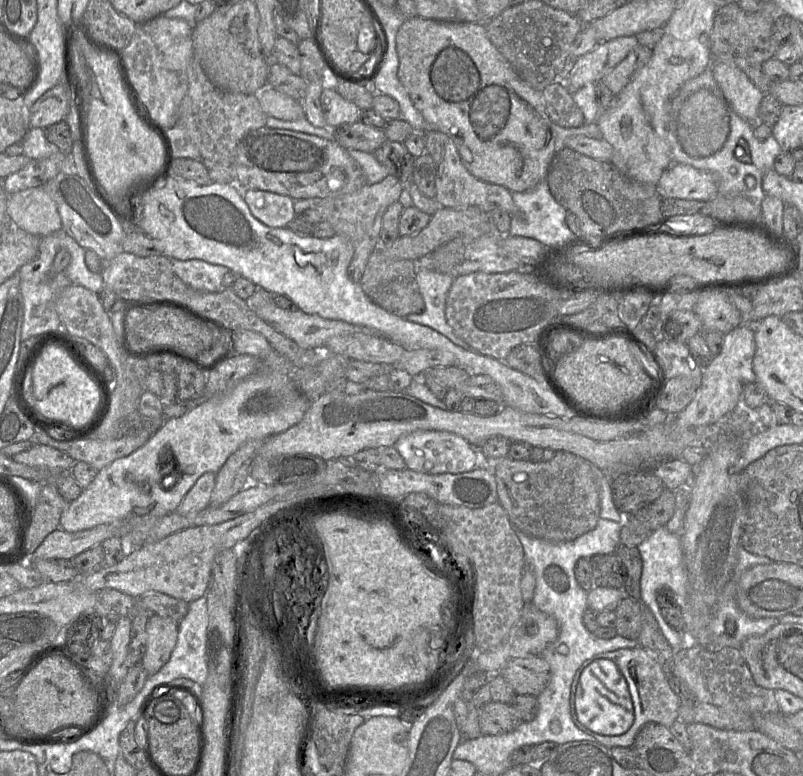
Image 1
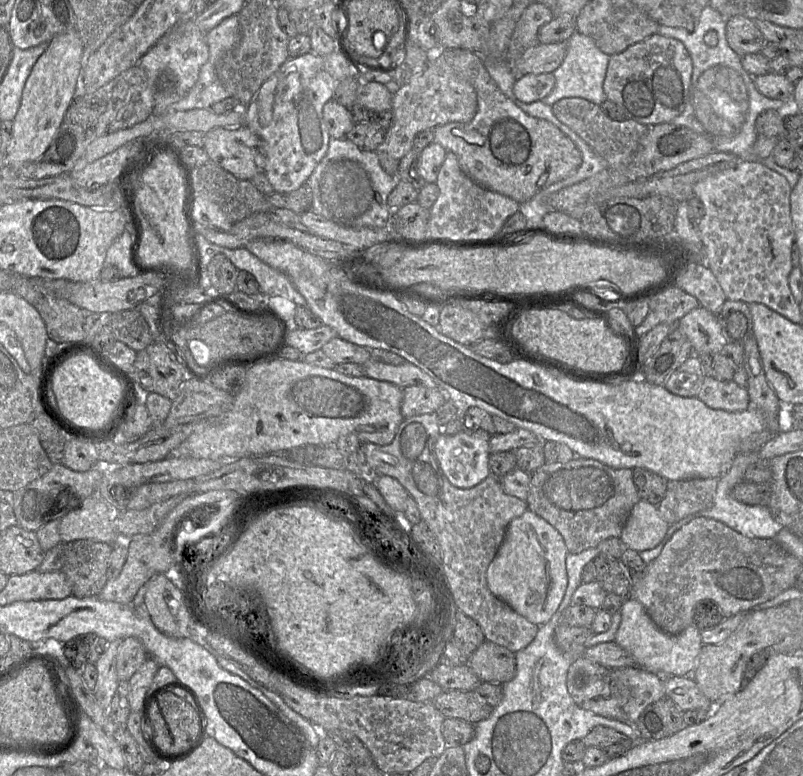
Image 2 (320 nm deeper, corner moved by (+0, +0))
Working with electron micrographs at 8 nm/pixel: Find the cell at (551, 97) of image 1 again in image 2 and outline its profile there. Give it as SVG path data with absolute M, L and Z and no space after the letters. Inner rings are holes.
M563 98L552 106L556 118L577 133L611 168L626 167L632 160L640 139L648 126L632 119L615 121L609 118L601 107L584 98Z

